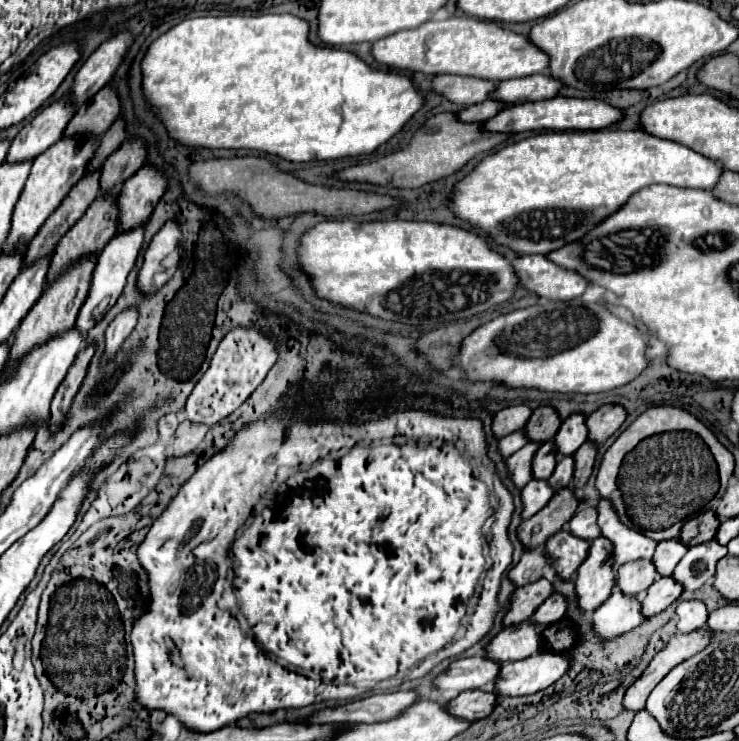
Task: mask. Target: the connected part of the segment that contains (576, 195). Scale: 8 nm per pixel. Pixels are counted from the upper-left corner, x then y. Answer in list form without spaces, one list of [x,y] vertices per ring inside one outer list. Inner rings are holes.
[[[565,130],[543,132],[485,156],[479,166],[463,178],[453,196],[453,212],[493,238],[493,244],[509,246],[519,254],[549,254],[565,244],[581,240],[627,200],[651,184],[671,184],[679,188],[711,190],[721,180],[723,168],[683,144],[657,138],[645,130]]]

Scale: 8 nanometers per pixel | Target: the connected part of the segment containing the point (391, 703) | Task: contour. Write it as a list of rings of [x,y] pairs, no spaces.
[[[393,692],[393,694],[377,694],[371,698],[365,698],[361,702],[335,708],[335,710],[323,710],[311,716],[311,724],[323,724],[323,722],[387,722],[403,714],[409,706],[419,702],[417,692]]]

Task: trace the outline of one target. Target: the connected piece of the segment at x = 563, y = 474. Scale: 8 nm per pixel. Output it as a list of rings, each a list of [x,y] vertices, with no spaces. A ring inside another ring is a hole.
[[[559,456],[557,468],[549,478],[549,484],[553,484],[553,488],[559,490],[569,486],[571,482],[573,482],[573,456]]]

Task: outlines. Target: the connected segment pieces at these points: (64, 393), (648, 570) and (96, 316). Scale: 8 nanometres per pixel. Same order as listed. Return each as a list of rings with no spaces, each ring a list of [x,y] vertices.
[[[95,342],[85,344],[83,350],[77,354],[73,366],[69,368],[65,380],[57,388],[57,392],[53,396],[53,402],[51,402],[51,430],[55,430],[55,426],[67,416],[67,410],[71,406],[71,400],[73,400],[75,392],[79,390],[79,386],[81,386],[81,382],[85,378],[85,372],[89,368],[89,362],[91,362],[95,350],[97,350],[97,344]]]
[[[645,558],[645,560],[633,560],[623,564],[617,570],[617,586],[631,596],[641,594],[643,590],[647,590],[653,582],[657,580],[657,570],[653,560]]]
[[[141,224],[139,228],[131,228],[129,232],[119,232],[113,240],[109,240],[109,244],[99,252],[97,258],[97,268],[93,272],[93,284],[87,296],[87,302],[81,306],[81,312],[77,316],[75,324],[81,324],[81,328],[85,328],[85,334],[105,316],[105,312],[115,304],[115,300],[119,298],[119,294],[123,292],[123,286],[127,282],[129,272],[135,266],[135,260],[141,252],[143,246],[143,234],[145,234],[145,224]]]

